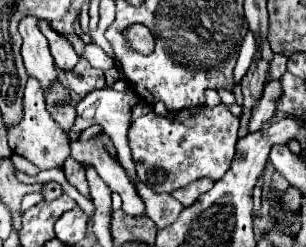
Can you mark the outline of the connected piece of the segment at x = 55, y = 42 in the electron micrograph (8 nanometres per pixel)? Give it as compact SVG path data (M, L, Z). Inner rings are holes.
M39 20L39 28L41 28L43 36L49 40L49 48L51 48L51 54L53 54L53 58L55 58L55 64L57 64L61 70L73 68L73 66L77 64L79 56L77 56L77 52L73 50L73 46L71 46L71 42L67 40L67 36L61 34L61 32L57 32L57 30L53 30L47 20Z

